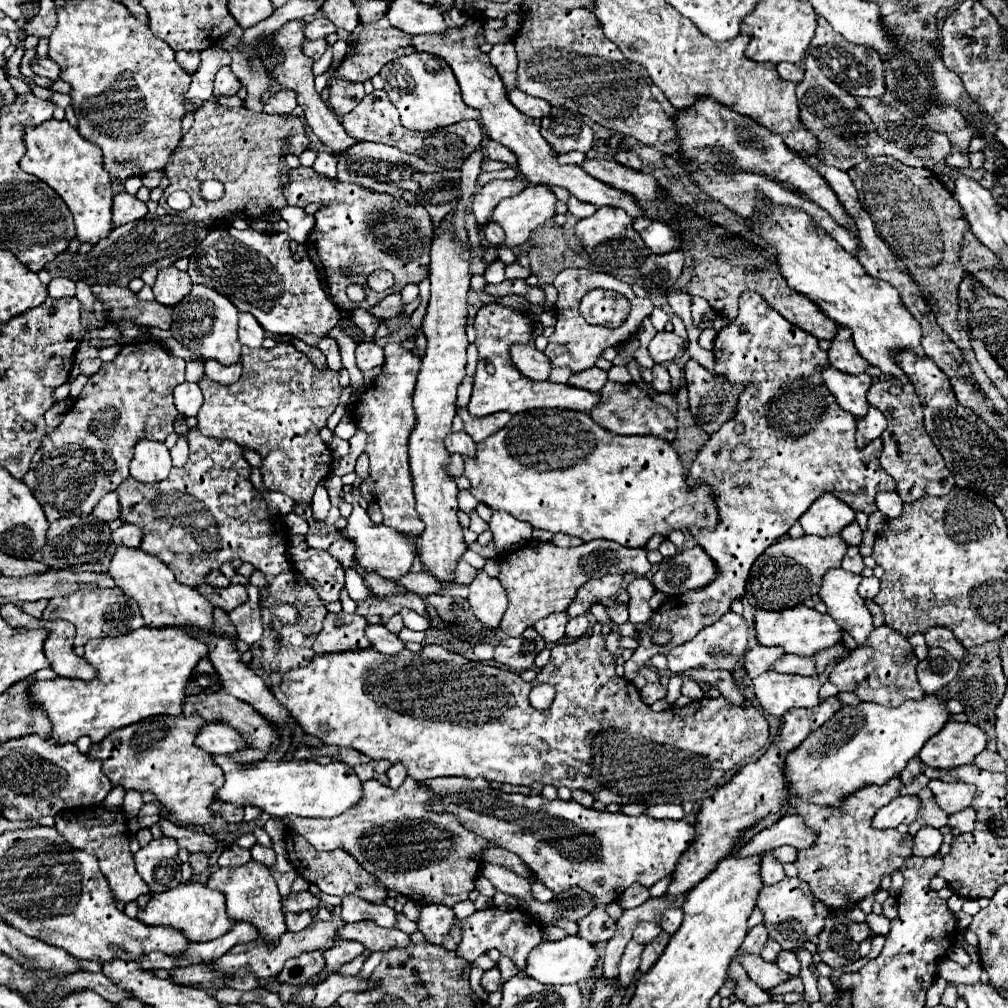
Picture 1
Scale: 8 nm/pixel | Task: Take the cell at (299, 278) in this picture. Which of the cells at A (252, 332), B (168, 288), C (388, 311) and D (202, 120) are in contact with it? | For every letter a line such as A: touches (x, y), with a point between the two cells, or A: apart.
A: touches (255, 318)
B: touches (190, 278)
C: apart
D: touches (221, 224)

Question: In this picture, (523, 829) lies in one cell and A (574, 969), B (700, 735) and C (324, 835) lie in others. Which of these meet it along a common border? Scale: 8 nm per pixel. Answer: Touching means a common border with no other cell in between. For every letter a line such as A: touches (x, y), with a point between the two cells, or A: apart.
A: touches (586, 939)
B: touches (457, 776)
C: touches (450, 813)

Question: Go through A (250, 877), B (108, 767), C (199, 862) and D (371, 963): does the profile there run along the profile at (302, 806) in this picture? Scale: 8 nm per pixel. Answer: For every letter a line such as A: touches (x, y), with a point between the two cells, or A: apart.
A: apart
B: touches (222, 773)
C: apart
D: apart

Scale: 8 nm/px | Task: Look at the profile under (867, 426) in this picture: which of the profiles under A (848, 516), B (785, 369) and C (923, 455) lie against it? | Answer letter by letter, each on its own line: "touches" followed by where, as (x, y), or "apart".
A: apart
B: touches (855, 438)
C: touches (882, 415)

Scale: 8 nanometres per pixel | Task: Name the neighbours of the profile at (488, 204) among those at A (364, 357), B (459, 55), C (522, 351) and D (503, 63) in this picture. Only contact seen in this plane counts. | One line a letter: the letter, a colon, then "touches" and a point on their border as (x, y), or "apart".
A: apart
B: touches (523, 179)
C: apart
D: apart

